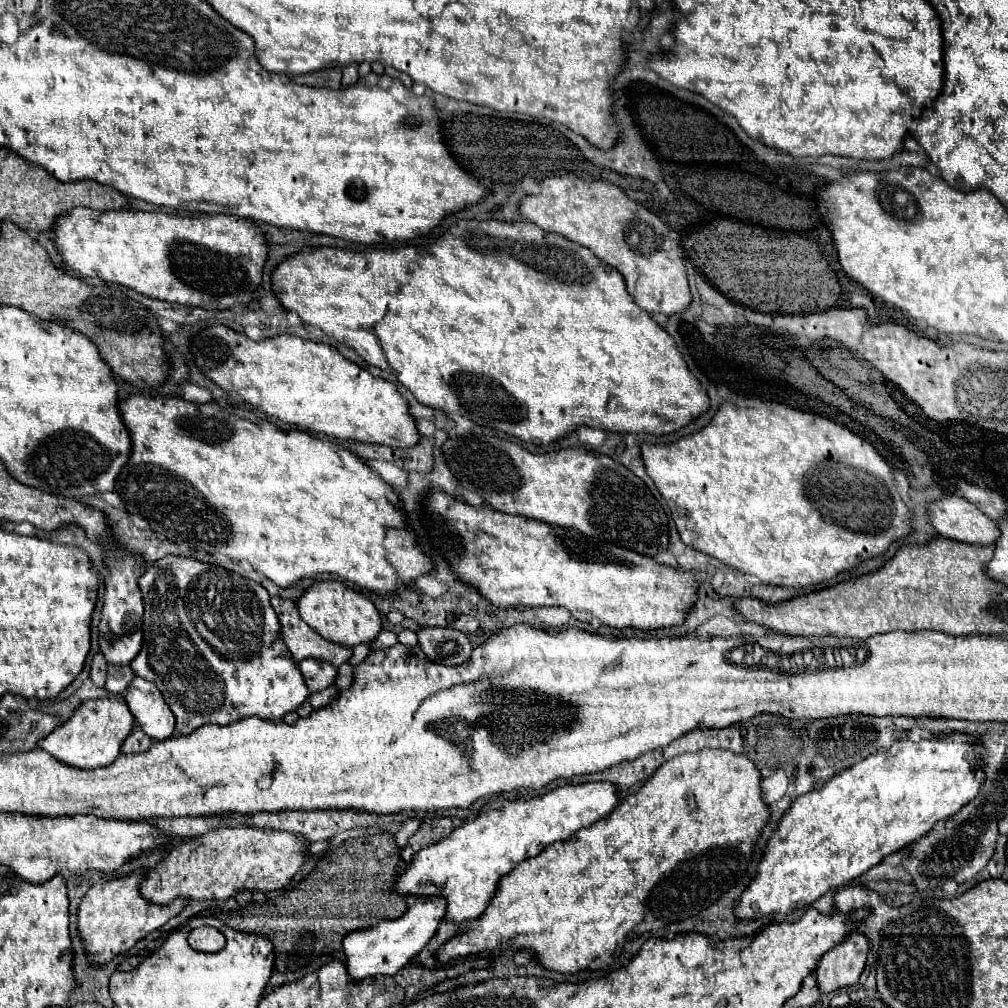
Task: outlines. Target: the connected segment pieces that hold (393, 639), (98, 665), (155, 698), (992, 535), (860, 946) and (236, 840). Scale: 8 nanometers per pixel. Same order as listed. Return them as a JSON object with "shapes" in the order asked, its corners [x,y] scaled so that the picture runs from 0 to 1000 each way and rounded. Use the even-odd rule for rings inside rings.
{"shapes":[[[[378,625],[376,631],[368,639],[368,645],[384,645],[392,639],[394,639],[394,629],[390,629],[388,625]]],[[[96,647],[92,651],[92,659],[90,659],[90,675],[94,681],[98,681],[98,683],[104,681],[104,667],[106,667],[106,657],[104,657],[102,649]]],[[[134,671],[124,687],[124,696],[148,732],[158,736],[172,730],[174,712],[152,677]]],[[[947,490],[924,500],[924,520],[934,532],[959,540],[979,542],[991,534],[989,518]]],[[[848,921],[836,937],[818,944],[809,962],[814,984],[828,984],[836,978],[846,978],[858,960],[860,944],[862,935],[852,921]]],[[[235,819],[235,821],[217,821],[209,823],[203,829],[197,831],[186,831],[182,837],[174,839],[162,853],[156,855],[152,863],[146,865],[146,869],[140,875],[140,889],[150,897],[166,899],[174,891],[186,891],[186,893],[227,893],[233,891],[237,885],[267,885],[277,883],[287,877],[287,873],[293,869],[293,865],[307,853],[303,847],[303,841],[307,839],[305,833],[287,827],[287,825],[265,825],[249,819]]]]}

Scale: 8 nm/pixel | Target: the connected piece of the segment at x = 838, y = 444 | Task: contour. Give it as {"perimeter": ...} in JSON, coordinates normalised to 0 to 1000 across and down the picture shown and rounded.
{"perimeter":[[[737,395],[733,399],[729,399],[729,397],[719,399],[711,407],[705,421],[699,423],[697,427],[693,427],[686,433],[680,433],[674,438],[668,438],[664,442],[638,440],[636,450],[640,456],[642,470],[648,474],[648,478],[652,480],[652,484],[660,492],[660,496],[682,506],[682,528],[674,528],[676,536],[737,569],[751,571],[759,579],[801,583],[805,579],[818,577],[834,567],[846,565],[856,556],[876,550],[884,542],[884,538],[888,538],[890,534],[898,534],[906,528],[906,514],[904,514],[906,508],[892,492],[892,486],[890,486],[888,474],[886,474],[886,464],[860,437],[852,435],[844,427],[840,427],[816,413],[811,413],[805,409],[795,409],[795,407],[789,407],[789,405],[771,401],[771,399],[757,399],[757,397],[749,397],[749,395]]]}

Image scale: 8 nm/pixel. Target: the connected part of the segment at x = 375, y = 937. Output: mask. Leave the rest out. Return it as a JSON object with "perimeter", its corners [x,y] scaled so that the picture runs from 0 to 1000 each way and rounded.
{"perimeter":[[[414,891],[398,911],[382,913],[366,923],[354,923],[350,927],[344,927],[340,946],[342,946],[342,960],[344,960],[346,970],[352,974],[358,974],[358,972],[370,970],[374,966],[378,966],[378,968],[394,966],[430,931],[439,909],[441,909],[439,891]]]}

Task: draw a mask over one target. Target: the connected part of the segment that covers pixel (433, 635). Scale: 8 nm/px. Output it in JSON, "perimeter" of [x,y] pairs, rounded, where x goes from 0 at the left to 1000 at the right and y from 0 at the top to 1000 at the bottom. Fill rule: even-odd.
{"perimeter":[[[414,623],[418,645],[428,657],[453,661],[467,651],[465,633],[451,623]]]}

